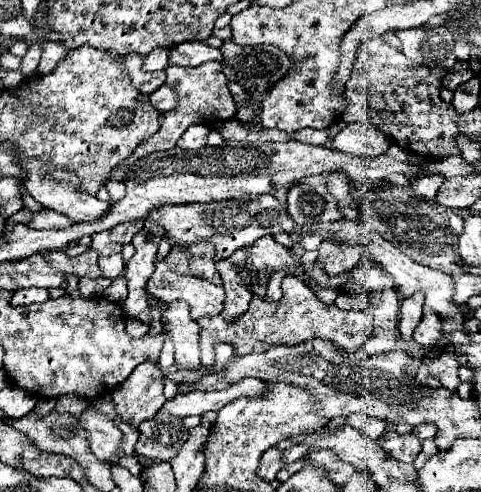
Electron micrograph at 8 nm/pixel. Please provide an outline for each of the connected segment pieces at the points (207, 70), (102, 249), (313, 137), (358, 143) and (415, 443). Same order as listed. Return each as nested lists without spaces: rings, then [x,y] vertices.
[[[210,61],[210,63],[204,63],[204,65],[198,65],[198,67],[178,67],[178,65],[172,65],[166,69],[166,85],[172,87],[176,93],[178,93],[178,107],[174,111],[168,111],[168,113],[162,113],[160,115],[160,129],[158,133],[154,133],[154,137],[148,137],[146,141],[142,141],[142,145],[138,145],[134,149],[134,153],[122,163],[118,165],[114,171],[112,177],[114,179],[120,179],[126,175],[128,167],[132,161],[138,161],[140,157],[146,157],[148,153],[154,153],[154,151],[168,151],[172,147],[176,147],[176,141],[182,137],[182,133],[194,125],[194,123],[208,123],[208,121],[228,121],[228,119],[234,119],[236,115],[236,105],[232,101],[232,95],[226,87],[228,79],[226,75],[222,73],[222,65],[218,61]]]
[[[100,231],[100,233],[92,235],[92,249],[98,255],[114,255],[114,253],[122,251],[122,245],[110,241],[110,231]]]
[[[306,128],[291,134],[291,138],[302,143],[324,145],[330,138],[323,129]]]
[[[350,123],[332,139],[332,145],[342,153],[372,159],[386,153],[390,139],[372,123]]]
[[[388,431],[380,439],[380,447],[402,463],[412,463],[420,453],[420,439],[416,435],[398,435],[396,431]]]

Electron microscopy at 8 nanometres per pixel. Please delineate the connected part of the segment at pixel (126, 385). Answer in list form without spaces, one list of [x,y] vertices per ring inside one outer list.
[[[150,361],[138,365],[138,369],[122,381],[120,389],[112,393],[112,399],[116,403],[116,413],[132,427],[152,419],[166,403],[160,367]]]

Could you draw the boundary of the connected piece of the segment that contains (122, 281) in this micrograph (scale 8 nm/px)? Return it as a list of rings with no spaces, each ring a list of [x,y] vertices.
[[[125,277],[115,278],[111,285],[107,287],[103,296],[110,302],[121,305],[128,296],[127,280]]]

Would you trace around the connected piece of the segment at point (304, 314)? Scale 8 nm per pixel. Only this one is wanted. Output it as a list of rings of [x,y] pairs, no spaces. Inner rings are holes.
[[[286,277],[282,281],[284,297],[278,303],[268,303],[266,299],[254,295],[250,299],[248,311],[238,319],[226,321],[224,317],[202,317],[200,325],[200,345],[202,345],[201,363],[212,365],[215,361],[214,347],[218,343],[228,343],[234,347],[234,355],[252,355],[270,351],[276,345],[298,345],[310,339],[328,339],[334,341],[348,353],[364,351],[364,343],[372,331],[372,315],[368,311],[342,311],[336,305],[322,303],[314,291],[300,281],[298,277]],[[370,319],[370,329],[368,329]],[[366,337],[366,339],[362,339]]]

